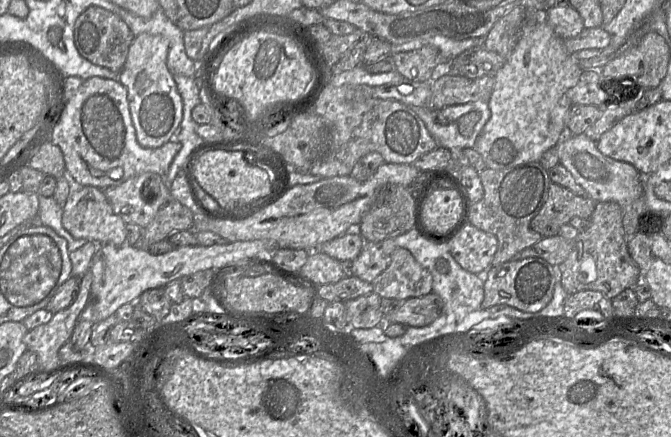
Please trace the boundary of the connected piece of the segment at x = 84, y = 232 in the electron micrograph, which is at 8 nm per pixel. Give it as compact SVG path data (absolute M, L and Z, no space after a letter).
M71 178L70 193L63 206L62 224L75 238L84 238L101 244L121 246L127 238L126 223L114 213L103 190L94 186L75 185Z

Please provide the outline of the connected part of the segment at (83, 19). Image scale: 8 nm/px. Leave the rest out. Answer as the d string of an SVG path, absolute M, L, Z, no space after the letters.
M90 6L77 18L74 43L80 55L91 63L119 73L126 61L134 35L116 14L99 6Z

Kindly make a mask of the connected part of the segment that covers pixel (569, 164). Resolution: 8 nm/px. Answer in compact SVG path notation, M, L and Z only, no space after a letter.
M584 133L565 135L556 145L560 163L594 202L614 201L622 208L631 205L643 195L643 176L630 163L618 161L602 154L596 141Z

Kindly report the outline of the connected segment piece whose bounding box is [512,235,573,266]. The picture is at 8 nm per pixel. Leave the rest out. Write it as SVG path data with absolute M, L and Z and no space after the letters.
M560 235L543 237L533 246L514 255L512 260L540 257L552 266L559 266L567 259L572 249L573 241L568 241Z

